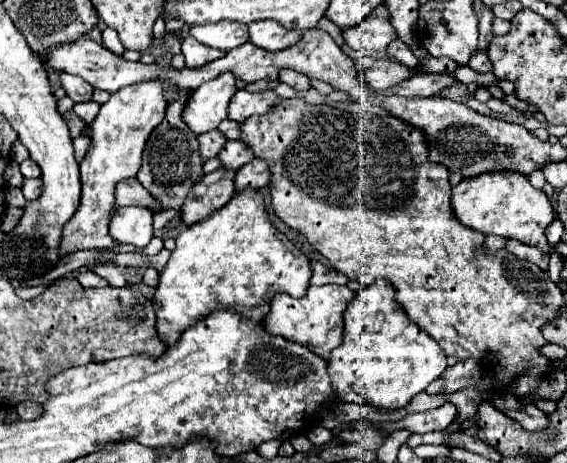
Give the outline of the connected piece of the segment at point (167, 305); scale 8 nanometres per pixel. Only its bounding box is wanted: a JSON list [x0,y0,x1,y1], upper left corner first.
[154,190,310,348]

